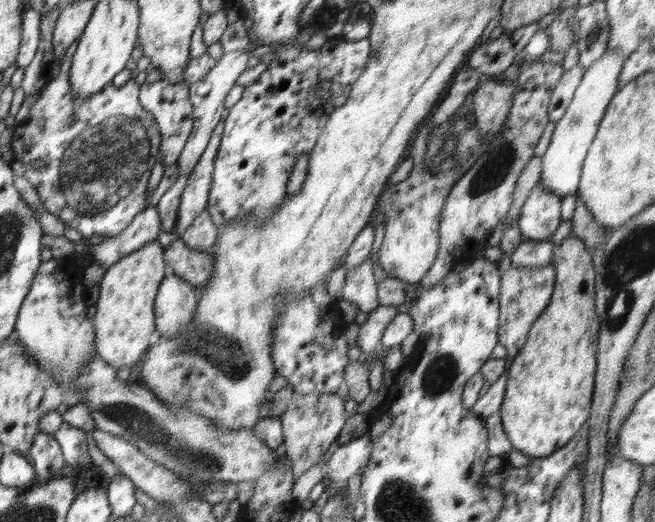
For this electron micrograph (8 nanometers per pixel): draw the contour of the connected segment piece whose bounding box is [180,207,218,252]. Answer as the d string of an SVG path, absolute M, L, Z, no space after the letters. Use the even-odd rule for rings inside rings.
M206 207L194 218L192 224L184 230L184 234L180 238L190 250L204 252L214 246L216 237L218 237L218 230L208 213L208 207Z

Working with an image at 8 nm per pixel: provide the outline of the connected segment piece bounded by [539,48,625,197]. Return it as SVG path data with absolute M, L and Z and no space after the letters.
M607 48L602 57L588 70L585 70L571 103L564 116L556 124L550 145L541 156L542 168L539 180L544 189L560 193L563 197L577 194L585 156L596 137L600 121L610 100L619 89L618 80L624 62L625 59L620 49Z

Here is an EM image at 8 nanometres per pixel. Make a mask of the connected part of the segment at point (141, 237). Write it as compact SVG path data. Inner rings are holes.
M154 206L145 207L116 237L105 238L99 244L92 245L90 254L95 257L96 263L100 263L100 267L104 265L108 270L121 258L157 240L160 233L161 218L158 210Z

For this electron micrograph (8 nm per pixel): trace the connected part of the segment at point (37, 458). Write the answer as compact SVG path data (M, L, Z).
M40 432L35 437L34 445L27 456L33 463L34 475L39 481L54 479L62 475L66 461L52 433Z

